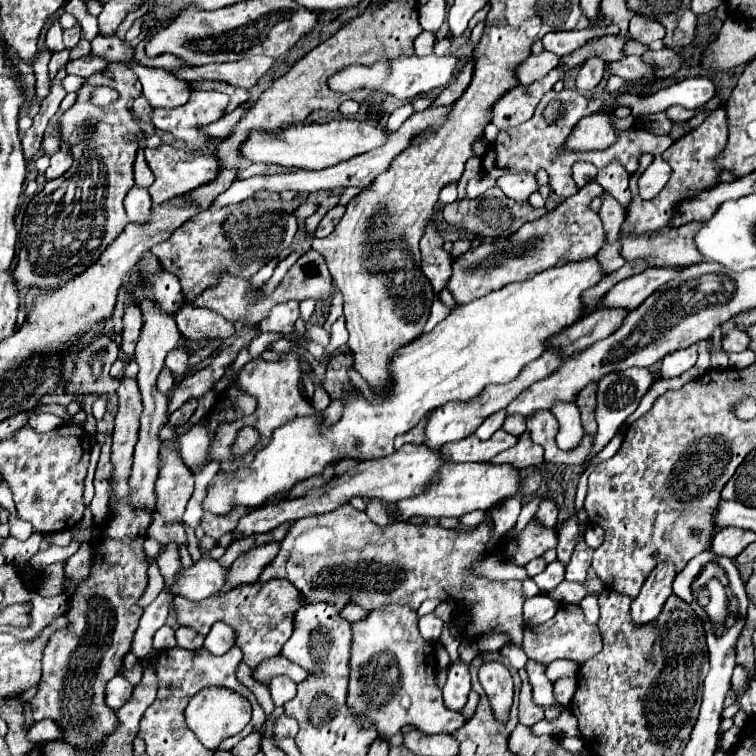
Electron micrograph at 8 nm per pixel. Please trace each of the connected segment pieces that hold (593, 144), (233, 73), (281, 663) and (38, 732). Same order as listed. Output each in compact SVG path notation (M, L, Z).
M589 115L583 117L573 135L567 141L569 149L577 149L577 151L593 151L593 149L607 149L615 139L617 139L617 131L623 129L631 129L635 123L635 117L629 115L627 119L617 119L615 115Z
M251 57L235 63L211 63L211 65L201 65L201 67L177 67L175 71L169 71L177 79L185 81L197 81L197 79L207 79L207 81L225 81L235 87L251 89L261 75L269 71L269 67L275 63L271 57Z
M277 655L273 659L267 659L259 665L259 669L255 671L255 679L257 681L271 681L273 677L277 675L287 675L291 677L295 683L303 681L309 677L309 671L305 671L303 667L295 665L295 663L289 663L283 655Z
M43 719L39 723L35 723L29 731L29 741L35 741L35 743L47 743L47 741L55 741L55 739L61 739L63 737L63 731L55 725L55 721L51 719Z

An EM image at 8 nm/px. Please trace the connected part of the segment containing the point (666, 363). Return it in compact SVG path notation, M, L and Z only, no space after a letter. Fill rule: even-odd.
M691 345L683 351L675 351L669 353L663 361L661 361L661 377L669 379L669 377L677 377L681 373L685 373L687 369L691 369L697 361L697 345Z

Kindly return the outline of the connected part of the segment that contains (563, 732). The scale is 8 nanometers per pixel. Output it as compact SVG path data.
M565 709L557 719L553 721L539 721L533 725L535 735L553 735L553 737L579 737L577 719L569 709Z

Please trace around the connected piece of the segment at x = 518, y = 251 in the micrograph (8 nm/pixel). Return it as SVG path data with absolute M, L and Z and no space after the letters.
M589 183L573 197L565 199L557 209L545 217L525 223L517 233L507 239L495 239L477 245L453 261L453 277L449 281L449 291L455 295L457 303L467 303L487 293L501 289L503 285L525 281L543 269L563 265L563 261L581 261L581 257L595 257L603 249L603 225L599 213L591 211L591 201L603 193L599 183Z

